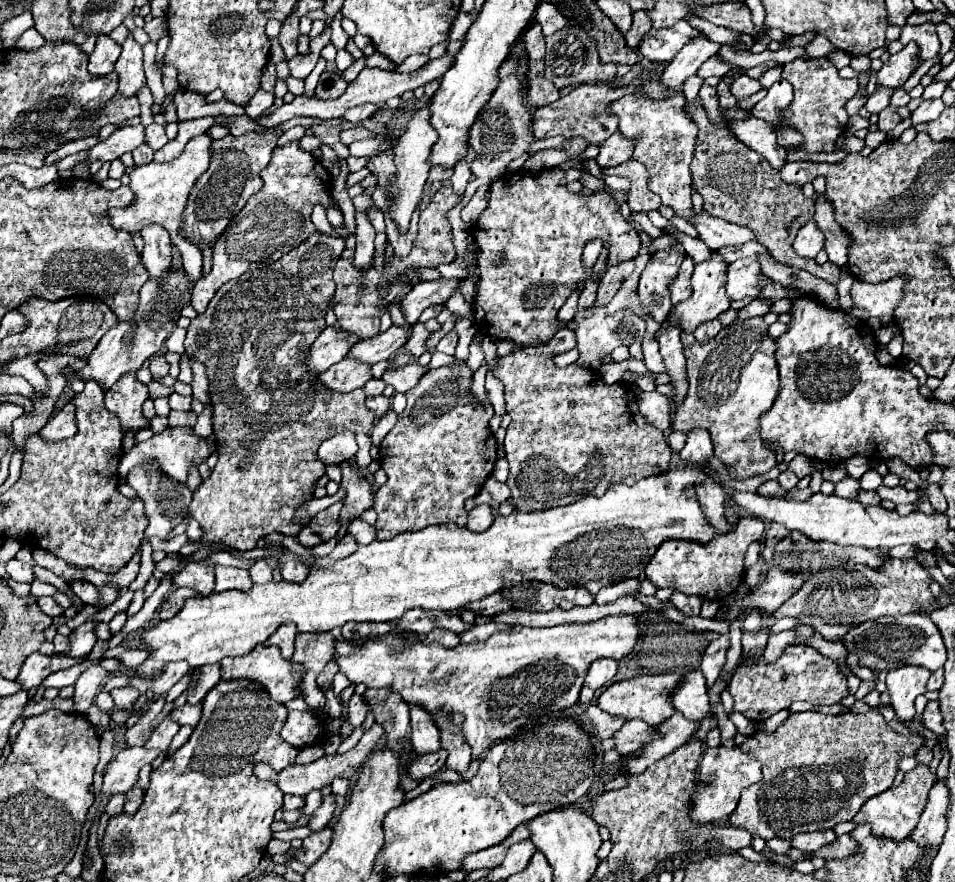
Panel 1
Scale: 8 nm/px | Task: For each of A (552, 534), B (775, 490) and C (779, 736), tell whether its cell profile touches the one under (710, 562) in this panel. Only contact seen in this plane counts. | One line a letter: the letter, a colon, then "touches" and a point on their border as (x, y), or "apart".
A: touches (679, 539)
B: apart
C: apart

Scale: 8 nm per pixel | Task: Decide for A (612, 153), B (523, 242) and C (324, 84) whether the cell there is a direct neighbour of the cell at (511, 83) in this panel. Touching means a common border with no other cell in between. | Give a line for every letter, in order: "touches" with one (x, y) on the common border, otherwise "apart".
A: apart
B: touches (496, 179)
C: apart

